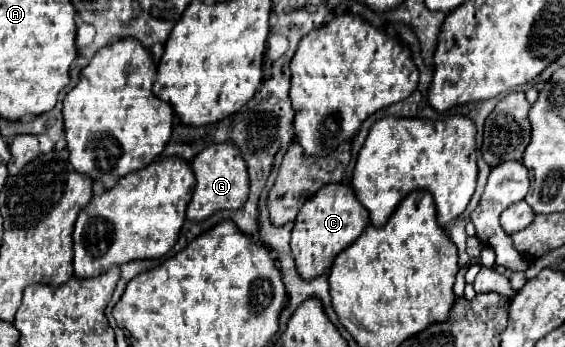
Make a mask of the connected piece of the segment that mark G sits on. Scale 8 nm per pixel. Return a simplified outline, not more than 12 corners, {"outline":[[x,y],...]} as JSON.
{"outline":[[233,142],[193,158],[187,206],[199,222],[249,196],[247,166]]}

